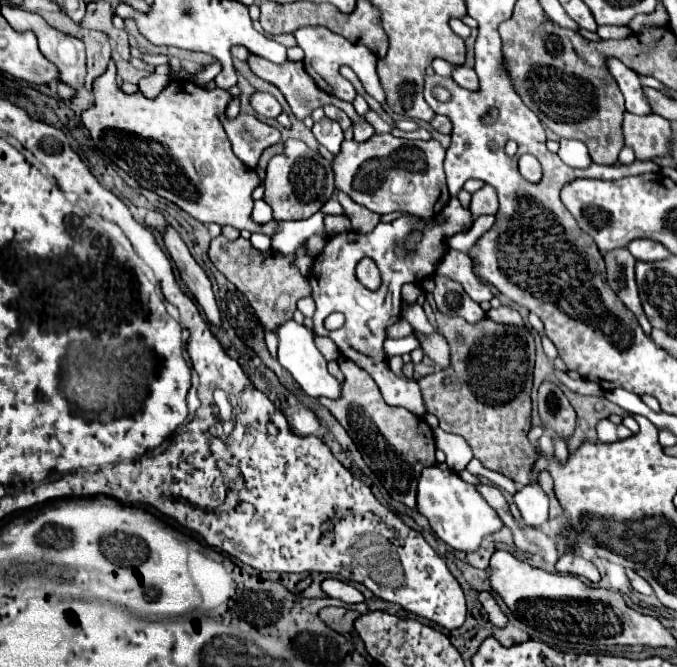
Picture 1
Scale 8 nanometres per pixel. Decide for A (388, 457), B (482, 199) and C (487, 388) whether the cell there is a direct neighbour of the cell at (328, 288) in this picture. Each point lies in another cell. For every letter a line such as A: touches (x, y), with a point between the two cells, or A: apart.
A: touches (379, 388)
B: touches (471, 212)
C: touches (421, 396)

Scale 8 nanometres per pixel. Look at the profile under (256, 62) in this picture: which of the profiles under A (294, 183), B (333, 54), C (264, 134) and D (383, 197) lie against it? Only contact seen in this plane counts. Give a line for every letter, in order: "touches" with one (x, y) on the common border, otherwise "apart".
A: apart
B: touches (321, 88)
C: apart
D: touches (364, 141)

